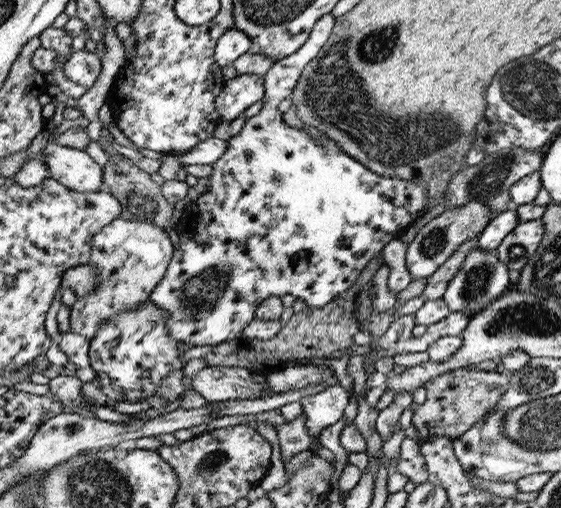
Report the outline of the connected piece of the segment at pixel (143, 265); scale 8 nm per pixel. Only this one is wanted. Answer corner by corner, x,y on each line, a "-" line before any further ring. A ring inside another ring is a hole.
120,216
94,237
88,264
97,269
99,285
71,306
70,331
80,333
90,341
104,321
121,311
139,308
151,297
152,290
165,276
175,255
175,245
166,236
165,230
164,226
149,221
130,221

